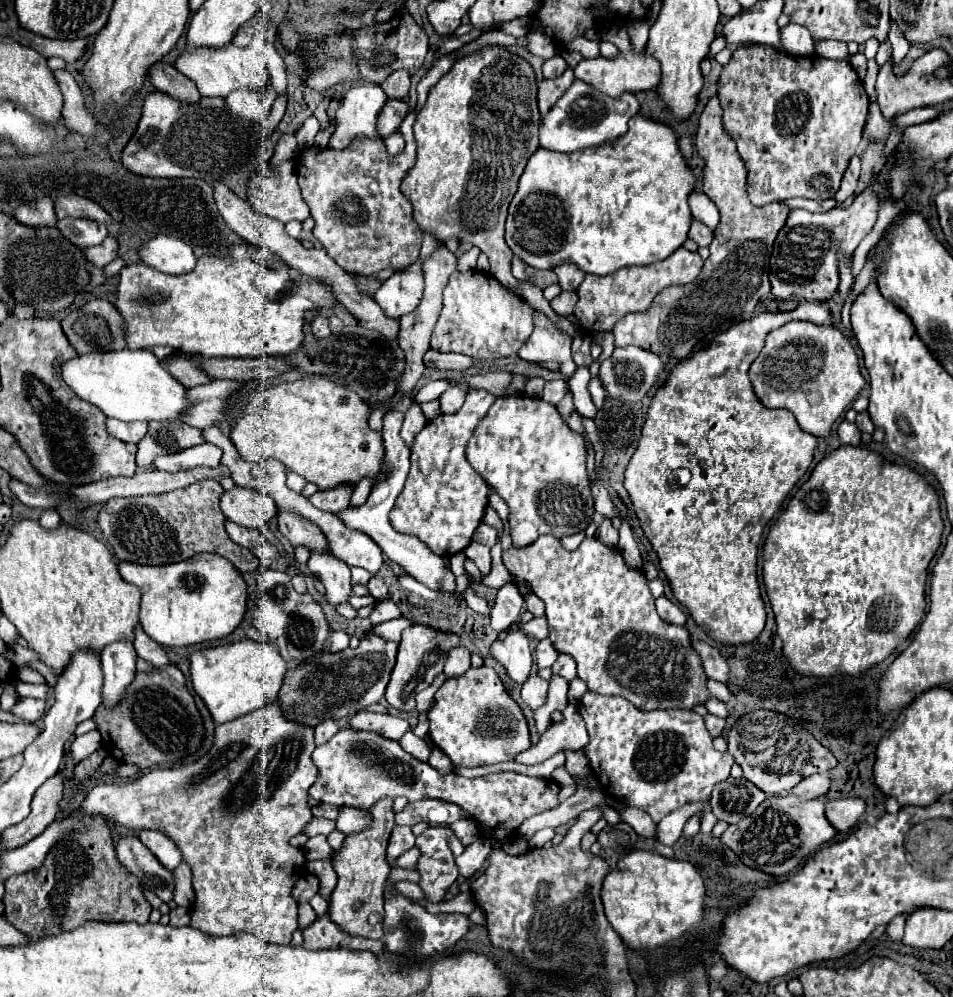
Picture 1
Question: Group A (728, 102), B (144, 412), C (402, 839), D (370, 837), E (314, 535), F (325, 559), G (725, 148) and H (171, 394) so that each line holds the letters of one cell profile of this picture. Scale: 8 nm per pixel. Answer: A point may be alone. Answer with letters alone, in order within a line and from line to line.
A
B H
C
D
E
F
G

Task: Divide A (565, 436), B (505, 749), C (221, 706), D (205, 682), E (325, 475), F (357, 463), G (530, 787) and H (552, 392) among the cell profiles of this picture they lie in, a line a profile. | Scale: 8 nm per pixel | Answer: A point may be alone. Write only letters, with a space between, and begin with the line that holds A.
A
B
C D
E F
G
H

